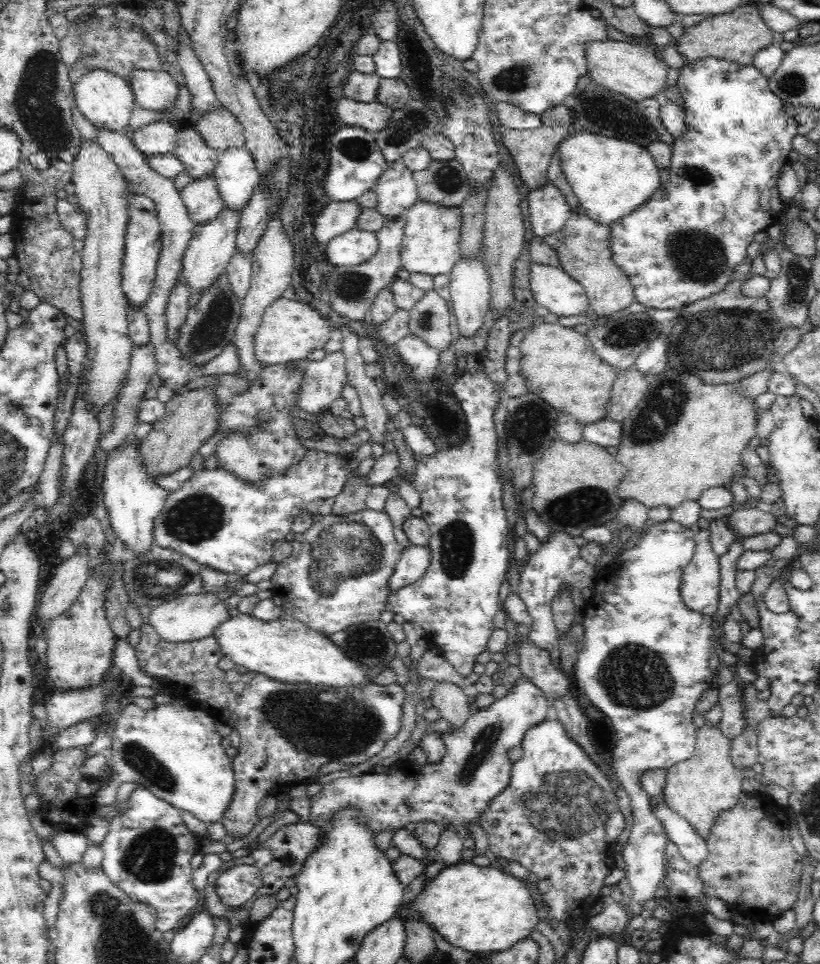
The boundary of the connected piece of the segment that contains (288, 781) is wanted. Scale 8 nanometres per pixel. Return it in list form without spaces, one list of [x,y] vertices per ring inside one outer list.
[[[147,622],[143,623],[140,627],[141,639],[139,640],[138,646],[135,648],[136,659],[138,660],[139,667],[148,672],[154,672],[156,676],[160,676],[162,682],[168,682],[168,684],[178,684],[180,690],[182,690],[182,698],[186,698],[189,704],[192,704],[193,708],[205,710],[210,716],[212,716],[216,722],[222,722],[222,724],[228,724],[232,728],[236,729],[241,737],[241,744],[238,748],[238,754],[235,755],[232,761],[232,771],[234,771],[234,794],[232,794],[232,800],[230,800],[227,810],[224,810],[222,814],[222,820],[220,823],[223,824],[226,834],[232,836],[232,838],[241,838],[246,836],[256,823],[259,822],[258,816],[256,816],[256,808],[258,808],[258,802],[264,798],[264,796],[270,796],[270,794],[276,794],[280,788],[284,786],[293,786],[296,783],[303,781],[306,782],[308,776],[313,776],[316,770],[320,769],[320,766],[328,764],[328,762],[344,762],[344,764],[360,764],[366,760],[372,758],[382,751],[385,744],[394,739],[401,726],[402,720],[402,704],[404,704],[404,690],[403,686],[398,682],[390,684],[389,686],[365,686],[364,690],[359,688],[339,688],[338,687],[326,687],[320,685],[309,685],[309,684],[292,684],[278,682],[268,676],[248,671],[246,674],[239,674],[235,670],[218,670],[218,642],[213,636],[202,638],[200,640],[191,642],[167,642],[164,641],[150,626]]]

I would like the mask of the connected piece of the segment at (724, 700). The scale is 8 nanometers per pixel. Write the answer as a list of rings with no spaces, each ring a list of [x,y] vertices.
[[[732,682],[719,688],[719,704],[722,717],[718,725],[722,735],[732,741],[736,736],[743,734],[746,728],[746,719],[742,715],[743,695],[742,684]]]

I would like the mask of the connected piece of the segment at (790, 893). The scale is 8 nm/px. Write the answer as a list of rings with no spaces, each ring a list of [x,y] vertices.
[[[742,792],[738,802],[728,810],[716,814],[712,830],[708,834],[708,854],[704,862],[697,867],[699,878],[703,883],[704,896],[717,896],[728,903],[734,914],[740,914],[756,921],[773,922],[786,910],[790,910],[798,900],[800,881],[804,863],[803,858],[794,851],[788,835],[789,821],[786,811],[779,809],[776,803],[765,793]]]

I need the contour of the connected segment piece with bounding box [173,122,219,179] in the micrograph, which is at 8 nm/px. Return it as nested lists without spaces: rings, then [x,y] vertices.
[[[190,122],[178,132],[177,146],[173,152],[184,163],[184,169],[192,179],[212,175],[219,158],[219,153],[206,144]]]

